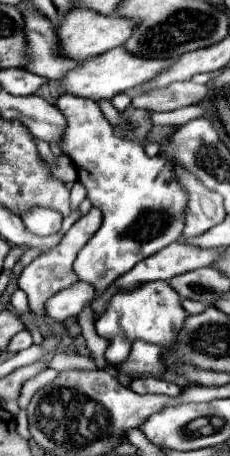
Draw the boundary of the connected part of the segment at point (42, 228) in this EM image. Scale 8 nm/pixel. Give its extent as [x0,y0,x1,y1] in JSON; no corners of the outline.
[23,208,63,236]

